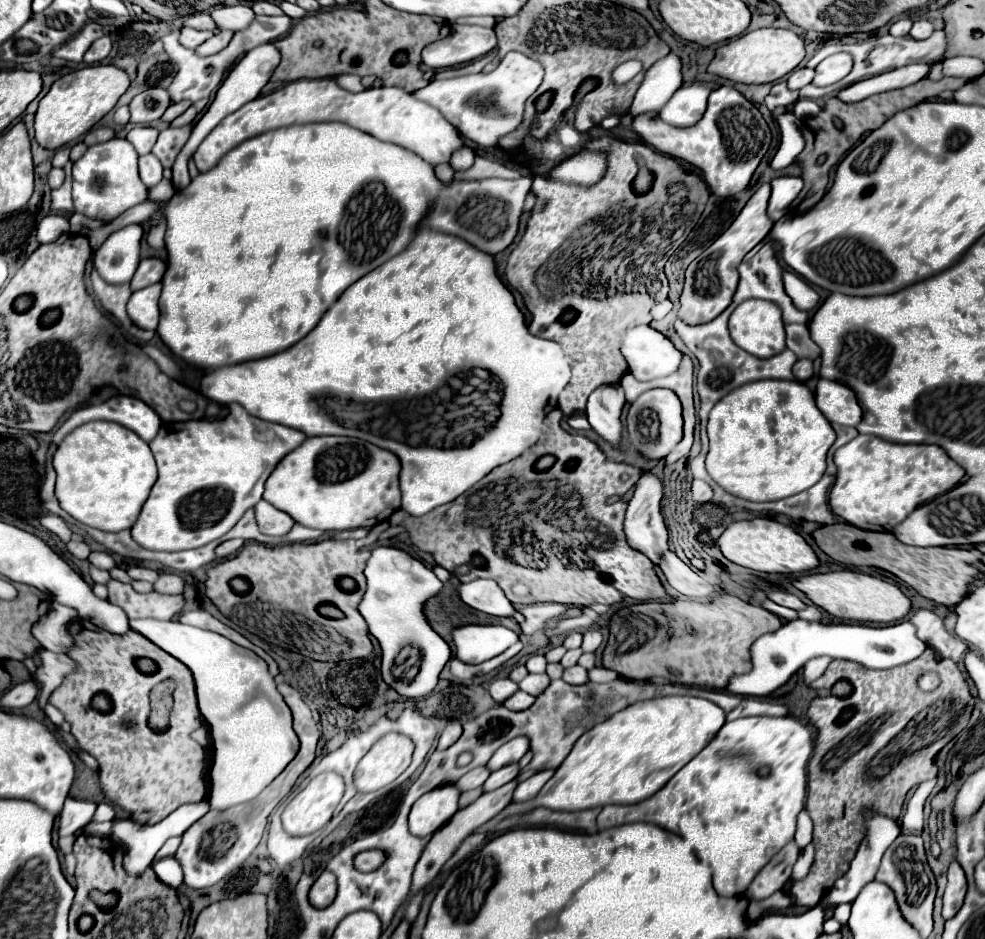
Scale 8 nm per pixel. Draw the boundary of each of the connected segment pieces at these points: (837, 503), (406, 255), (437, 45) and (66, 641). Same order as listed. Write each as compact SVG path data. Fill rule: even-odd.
M858 434L854 440L844 444L842 448L838 448L834 454L834 462L836 462L838 474L836 474L836 484L830 490L830 500L828 500L832 512L856 528L878 530L878 532L890 532L914 508L918 508L920 504L924 504L940 494L946 494L954 486L958 486L966 474L940 446L894 444L894 442L886 442L872 434Z
M422 224L422 228L414 236L414 240L406 246L406 250L402 250L402 254L390 258L388 262L384 262L376 270L368 272L358 282L354 282L350 288L346 288L346 292L342 292L342 296L336 300L336 304L332 304L326 310L326 314L316 324L316 328L312 332L308 332L298 344L290 346L286 352L278 352L274 356L266 356L264 360L248 360L246 364L234 364L234 366L216 368L214 372L203 375L200 393L210 400L220 402L220 404L238 402L252 416L268 420L268 422L284 424L284 426L290 426L290 428L296 428L296 430L302 430L306 436L324 436L324 434L352 436L352 438L360 438L360 440L366 440L370 444L376 444L378 448L394 452L402 462L402 470L400 470L402 508L408 514L424 516L426 512L430 512L430 510L434 510L434 508L438 508L442 504L448 504L454 498L458 498L460 494L464 494L478 480L482 480L492 468L518 458L526 448L536 444L536 440L540 436L540 430L542 430L540 426L542 426L546 414L558 406L556 404L558 394L564 390L568 380L570 380L570 366L566 362L566 356L564 356L560 344L558 342L552 344L550 340L532 336L528 332L528 328L524 324L524 316L522 316L522 312L518 310L518 306L514 302L514 296L500 282L500 278L496 274L494 258L490 258L486 252L474 248L466 240L460 240L458 236L450 236L450 234L444 234L444 232L434 232L434 230L426 228L426 224ZM460 366L462 368L486 368L488 372L494 372L494 376L498 376L502 380L502 386L504 386L502 404L500 404L502 416L498 418L498 424L494 424L494 428L490 428L490 432L486 432L486 436L482 436L482 440L474 440L474 444L450 444L450 440L442 440L442 416L446 416L446 412L442 412L442 408L452 408L452 402L454 402L454 400L446 400L446 404L444 404L446 376L448 376L448 372L452 372L454 368L460 368Z
M456 26L454 34L428 44L422 50L422 62L440 70L466 64L488 54L496 46L496 34L482 26Z
M52 602L48 614L42 616L32 626L34 638L40 642L42 648L64 654L72 644L70 634L68 634L68 622L72 620L72 616L76 616L76 610L62 606L58 602Z

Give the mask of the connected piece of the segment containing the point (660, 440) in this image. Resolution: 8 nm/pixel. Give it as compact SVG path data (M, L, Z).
M654 388L640 394L628 410L626 416L626 432L630 444L646 458L646 460L662 460L668 452L682 440L682 406L678 396L666 388Z

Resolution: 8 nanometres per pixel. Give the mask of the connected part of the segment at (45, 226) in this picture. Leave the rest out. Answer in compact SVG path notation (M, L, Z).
M50 214L50 216L46 216L46 218L40 222L40 226L38 226L38 242L40 242L40 244L54 242L54 240L58 240L62 234L66 234L68 228L70 228L68 218L58 216L58 214Z

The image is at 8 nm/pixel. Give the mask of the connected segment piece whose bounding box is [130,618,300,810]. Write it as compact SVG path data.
M130 620L130 628L184 662L196 682L198 708L208 724L214 758L210 768L210 810L226 810L254 800L296 756L298 736L292 730L292 714L276 690L268 666L252 650L232 640L178 620Z

